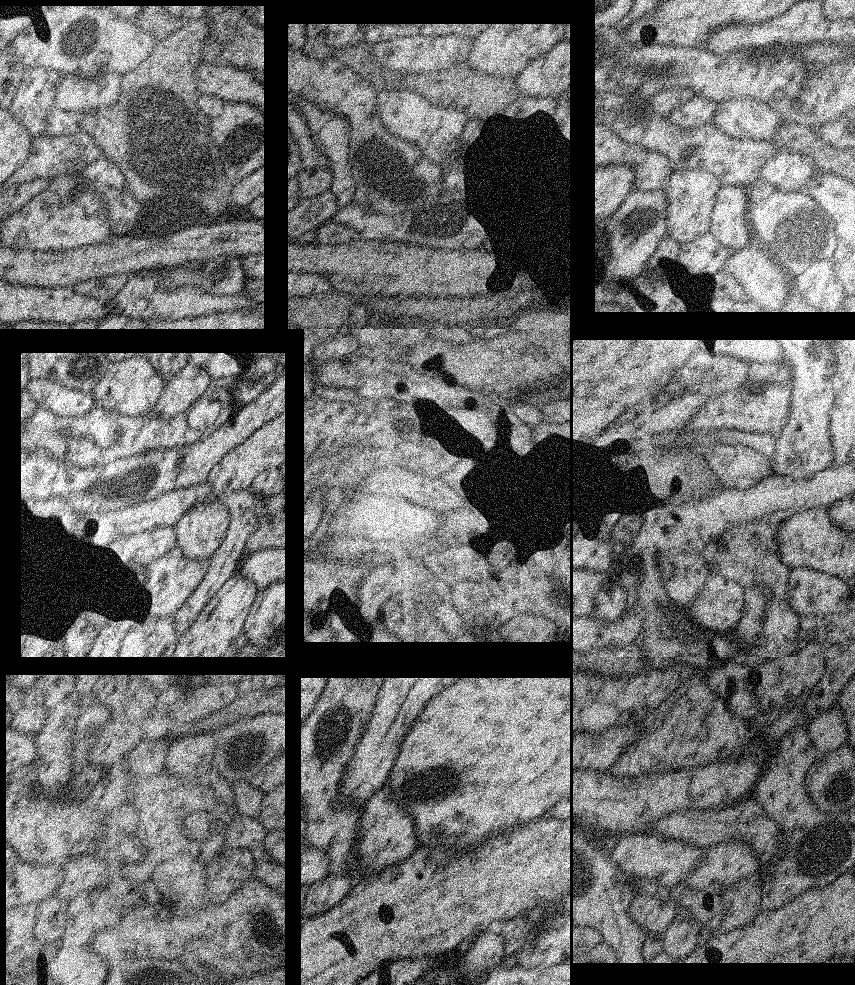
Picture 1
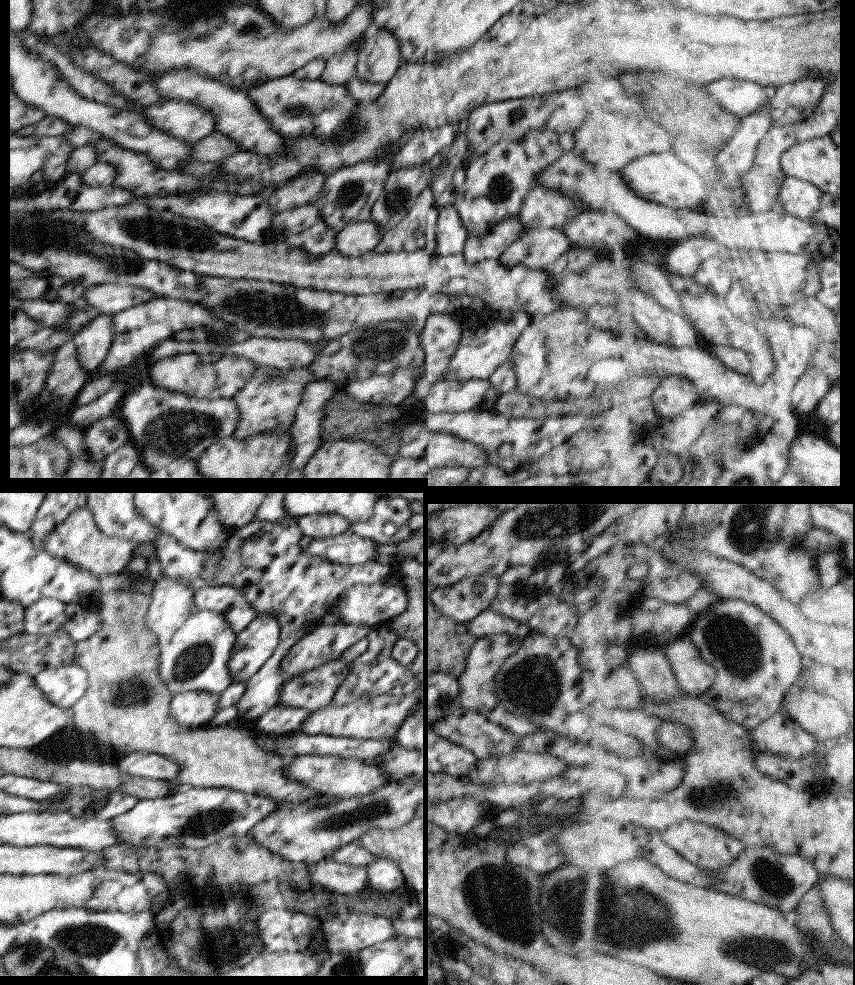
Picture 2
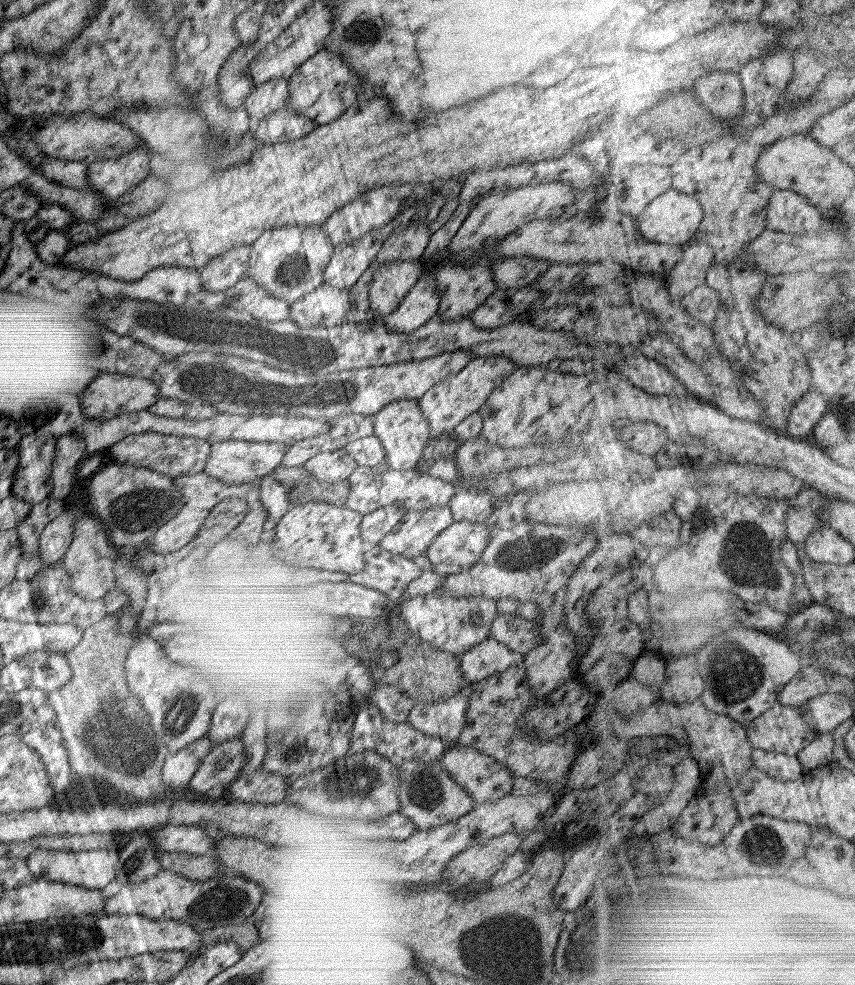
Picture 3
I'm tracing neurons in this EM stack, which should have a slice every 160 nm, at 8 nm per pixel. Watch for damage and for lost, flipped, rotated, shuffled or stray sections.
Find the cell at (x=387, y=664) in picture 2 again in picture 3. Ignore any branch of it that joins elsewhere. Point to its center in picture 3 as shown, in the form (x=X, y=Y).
(x=369, y=730)

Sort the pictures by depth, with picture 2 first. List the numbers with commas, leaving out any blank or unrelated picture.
2, 3, 1

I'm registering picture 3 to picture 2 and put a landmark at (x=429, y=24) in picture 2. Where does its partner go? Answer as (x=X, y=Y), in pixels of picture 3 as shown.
(x=411, y=67)

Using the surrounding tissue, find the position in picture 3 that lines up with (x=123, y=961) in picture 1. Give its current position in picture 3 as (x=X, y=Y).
(x=608, y=890)

